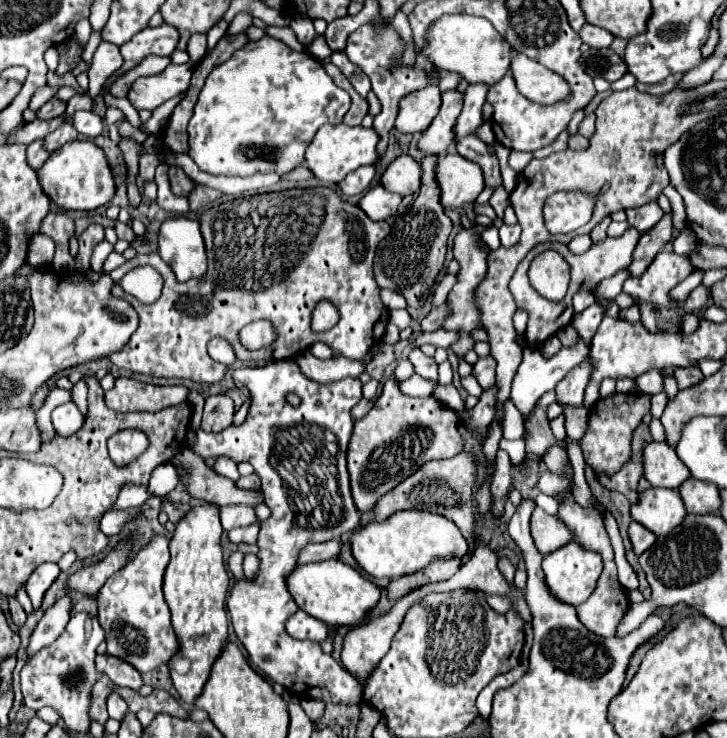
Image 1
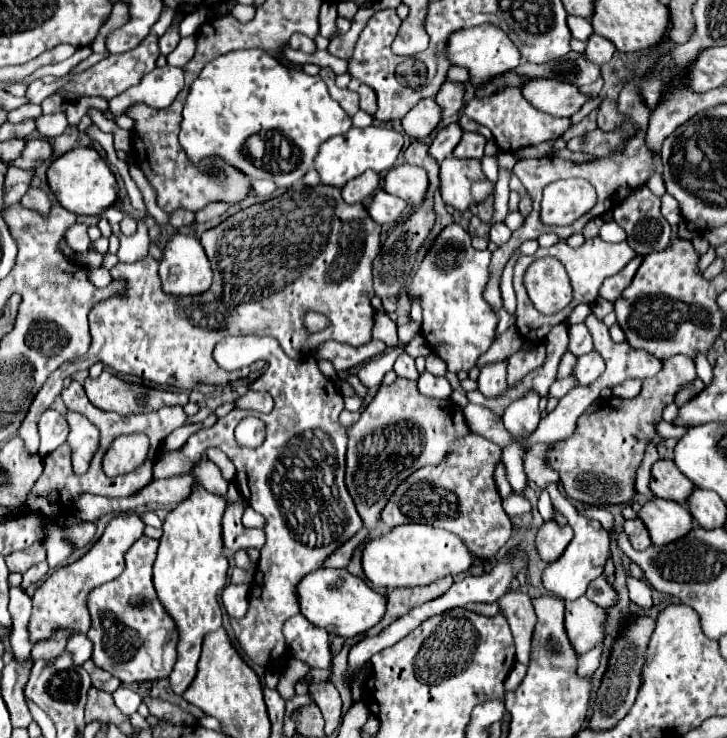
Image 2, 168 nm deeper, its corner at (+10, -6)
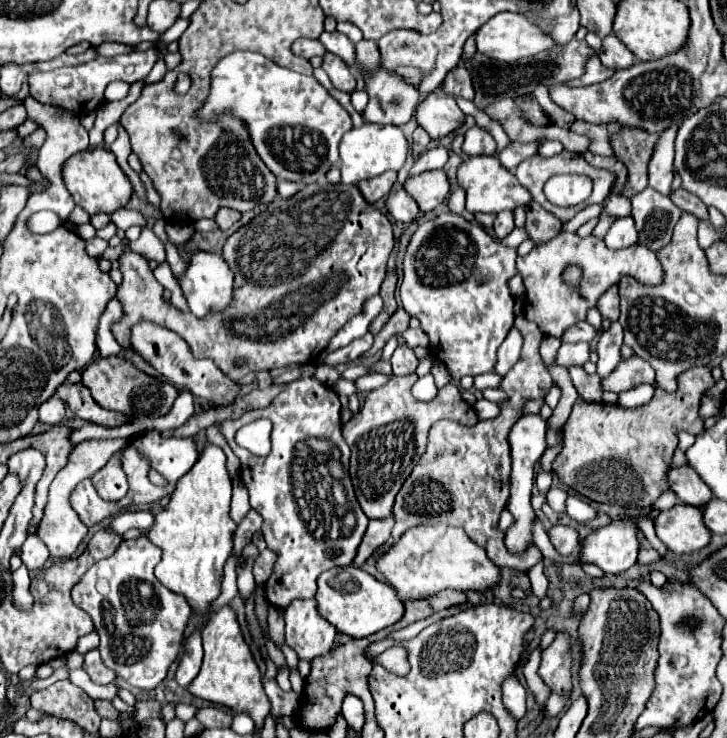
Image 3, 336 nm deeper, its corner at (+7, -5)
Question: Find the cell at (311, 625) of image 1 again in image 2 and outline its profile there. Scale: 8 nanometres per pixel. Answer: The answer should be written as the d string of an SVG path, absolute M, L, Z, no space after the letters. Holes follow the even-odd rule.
M298 613L284 623L284 637L290 657L304 661L310 667L330 669L332 653L328 643L328 633Z

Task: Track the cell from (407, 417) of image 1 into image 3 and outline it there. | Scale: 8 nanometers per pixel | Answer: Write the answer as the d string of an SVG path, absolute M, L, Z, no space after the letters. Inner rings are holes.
M415 374L393 376L385 386L369 392L359 414L343 426L343 438L351 448L351 482L355 486L355 494L363 512L371 520L383 520L391 516L395 496L401 490L407 476L413 472L419 458L425 454L427 436L435 422L455 420L465 426L473 426L479 422L475 408L463 402L459 388L455 384L449 382L443 390L439 390L437 398L431 402L417 402L411 396L413 384Z

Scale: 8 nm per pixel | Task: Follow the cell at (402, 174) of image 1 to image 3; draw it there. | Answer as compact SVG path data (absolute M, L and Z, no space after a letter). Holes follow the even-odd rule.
M433 170L409 176L403 184L403 190L419 204L421 212L431 212L445 200L449 192L449 182L443 170Z

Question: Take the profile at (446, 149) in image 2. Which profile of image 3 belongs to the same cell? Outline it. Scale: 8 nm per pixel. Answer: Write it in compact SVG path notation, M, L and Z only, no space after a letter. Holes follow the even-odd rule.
M433 146L433 148L425 150L425 152L417 158L417 162L413 164L413 168L411 168L409 174L415 176L415 174L427 172L427 170L443 168L445 162L447 162L447 158L449 158L449 150L447 150L445 146Z

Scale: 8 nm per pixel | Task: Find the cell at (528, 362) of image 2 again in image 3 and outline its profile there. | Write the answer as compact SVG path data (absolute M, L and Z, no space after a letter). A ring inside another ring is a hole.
M577 342L577 344L561 344L555 362L563 366L583 366L589 360L589 344Z

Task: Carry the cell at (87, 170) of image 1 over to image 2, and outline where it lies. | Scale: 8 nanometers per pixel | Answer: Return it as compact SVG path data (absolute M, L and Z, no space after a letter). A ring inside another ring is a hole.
M74 147L66 155L58 157L48 169L48 183L62 207L76 215L102 215L116 203L116 177L92 147Z

